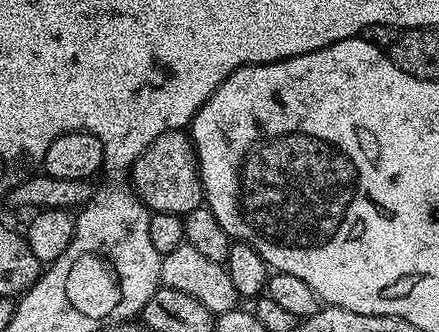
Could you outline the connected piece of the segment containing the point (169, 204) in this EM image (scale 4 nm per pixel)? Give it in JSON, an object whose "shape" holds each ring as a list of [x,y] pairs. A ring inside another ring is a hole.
{"shape":[[[186,131],[166,132],[152,141],[129,169],[135,183],[134,195],[152,213],[164,212],[183,216],[204,203],[203,183],[199,177],[199,162],[195,159],[195,145]]]}

